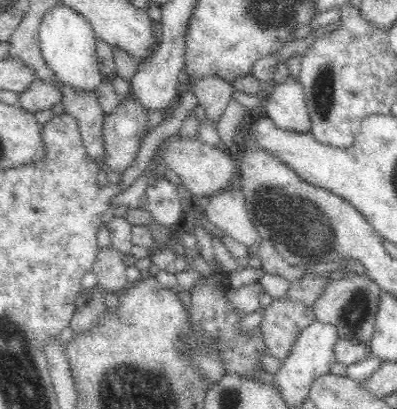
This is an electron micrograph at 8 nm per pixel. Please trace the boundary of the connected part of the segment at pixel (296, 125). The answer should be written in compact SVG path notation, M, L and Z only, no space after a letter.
M288 77L281 84L273 83L267 94L267 118L270 118L277 128L288 132L310 132L312 122L308 115L305 93L297 78Z

